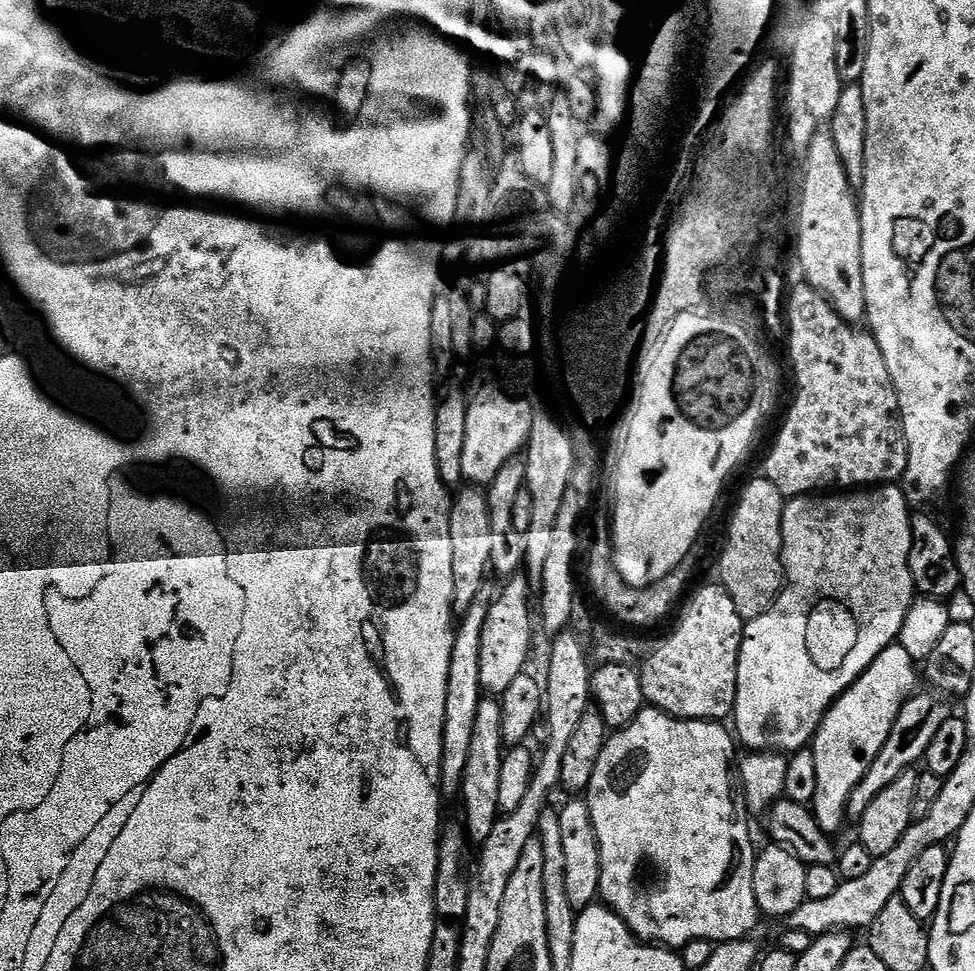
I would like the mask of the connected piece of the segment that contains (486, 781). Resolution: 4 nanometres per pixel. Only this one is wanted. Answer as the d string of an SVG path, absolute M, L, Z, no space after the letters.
M492 698L481 699L478 715L474 720L473 738L470 742L469 757L466 758L466 769L463 770L460 802L464 810L462 828L465 837L479 846L490 836L490 832L499 819L498 806L499 775L504 743L501 738L501 708Z

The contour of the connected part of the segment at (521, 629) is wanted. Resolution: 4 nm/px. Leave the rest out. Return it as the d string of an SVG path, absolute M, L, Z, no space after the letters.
M517 574L503 585L497 600L488 605L486 626L482 626L482 650L480 654L480 687L485 693L499 698L525 671L528 651L532 648L532 624L534 628L534 608L528 605L529 581Z

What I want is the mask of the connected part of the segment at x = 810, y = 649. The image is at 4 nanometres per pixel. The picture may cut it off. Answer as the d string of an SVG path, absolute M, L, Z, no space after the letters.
M885 484L879 490L864 490L859 494L813 494L811 496L794 496L784 506L784 575L786 583L782 593L782 605L758 618L747 621L744 625L744 641L740 647L738 662L738 686L736 687L736 720L735 735L745 749L754 752L778 752L791 754L807 749L820 729L829 706L833 704L853 684L860 675L878 658L882 650L897 643L902 622L914 599L914 589L910 578L908 555L912 537L913 509L904 495L903 487L896 484Z

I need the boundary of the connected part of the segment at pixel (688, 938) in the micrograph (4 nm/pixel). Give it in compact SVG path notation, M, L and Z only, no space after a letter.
M645 706L625 728L613 731L604 744L602 758L594 766L594 778L586 793L586 803L590 818L594 824L596 845L600 855L599 899L603 907L615 913L641 942L651 942L669 950L679 950L695 940L742 940L753 935L756 923L762 920L760 907L754 898L754 862L756 852L752 848L752 832L748 829L749 813L742 799L742 788L734 775L734 761L737 759L737 741L733 733L724 729L725 725L711 720L679 720L676 716L667 716L654 707Z

